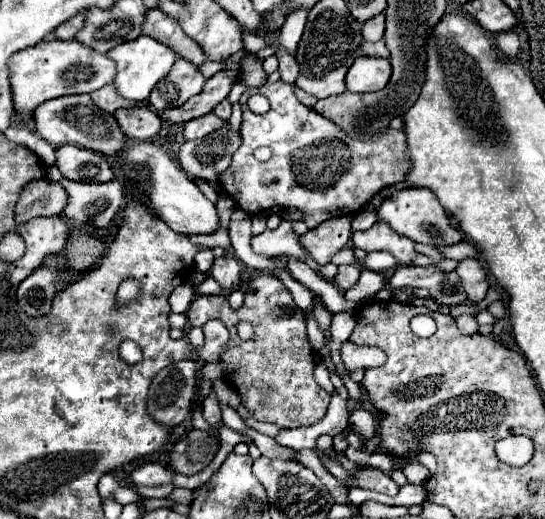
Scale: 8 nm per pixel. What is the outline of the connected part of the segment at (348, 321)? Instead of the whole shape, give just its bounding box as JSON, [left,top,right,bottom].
[332,311,356,373]

